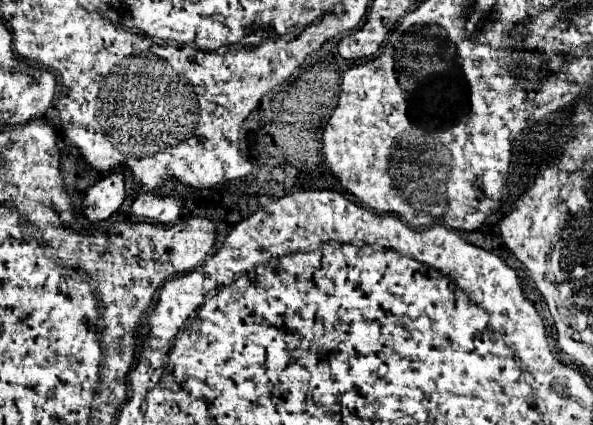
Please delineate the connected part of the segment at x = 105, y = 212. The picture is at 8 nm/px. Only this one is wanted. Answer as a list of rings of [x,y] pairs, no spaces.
[[[112,172],[96,182],[84,198],[84,214],[90,222],[98,222],[114,214],[126,198],[126,178],[122,172]]]

